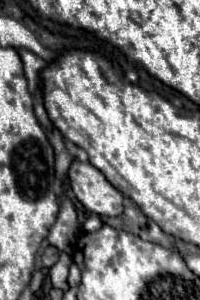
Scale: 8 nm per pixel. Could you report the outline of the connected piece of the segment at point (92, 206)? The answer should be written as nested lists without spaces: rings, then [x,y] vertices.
[[[75,159],[69,169],[69,183],[75,197],[87,211],[93,211],[101,217],[123,215],[123,193],[117,191],[91,163],[81,163]]]

